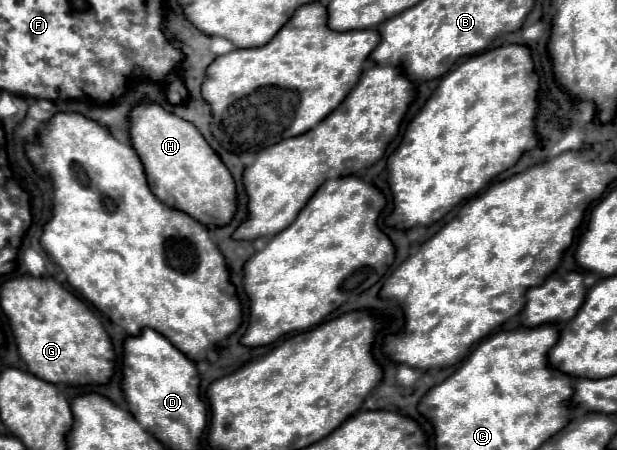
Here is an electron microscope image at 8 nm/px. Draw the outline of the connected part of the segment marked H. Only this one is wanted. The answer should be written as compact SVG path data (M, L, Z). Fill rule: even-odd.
M154 103L138 105L132 109L130 137L132 147L144 165L152 193L164 205L188 213L202 225L230 225L238 209L234 177L192 123L164 111Z

